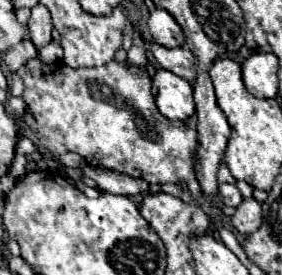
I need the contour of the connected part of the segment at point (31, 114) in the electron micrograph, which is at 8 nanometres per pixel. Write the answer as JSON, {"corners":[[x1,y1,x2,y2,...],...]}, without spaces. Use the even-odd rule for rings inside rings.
{"corners":[[31,59,18,71,18,76,24,84,22,95,27,111,23,117,25,127,33,133,37,143,41,143,47,153,53,157,61,157,67,151,79,153,91,167,119,171,131,177,141,177,147,183,175,183,187,181,195,183,195,145,197,145,197,131,189,129,185,121,171,121,163,119,163,129,159,127,157,115,159,109,151,95,151,77,145,65,129,65,111,61,109,65,87,67,87,69,73,69,65,63,45,63,41,59]]}

